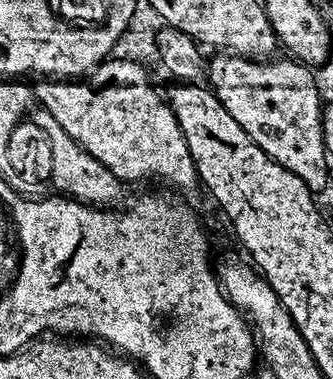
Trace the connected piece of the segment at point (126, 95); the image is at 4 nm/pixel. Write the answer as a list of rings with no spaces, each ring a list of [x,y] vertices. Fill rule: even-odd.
[[[107,58],[102,61],[86,78],[51,78],[48,84],[37,88],[37,96],[41,99],[42,107],[46,108],[53,118],[78,144],[87,152],[93,154],[99,162],[121,182],[127,180],[143,180],[146,176],[160,176],[171,184],[180,184],[187,188],[191,183],[196,183],[197,173],[191,151],[187,145],[185,134],[175,112],[170,106],[168,97],[163,96],[151,85],[147,72],[138,60],[126,58]]]

